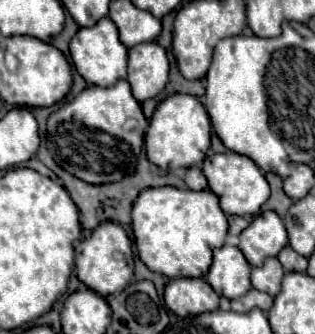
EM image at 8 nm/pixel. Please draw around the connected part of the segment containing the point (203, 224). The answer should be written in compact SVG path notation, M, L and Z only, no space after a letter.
M171 185L141 191L133 203L131 219L141 261L151 271L167 277L205 277L213 251L225 243L229 227L213 191L191 191Z

